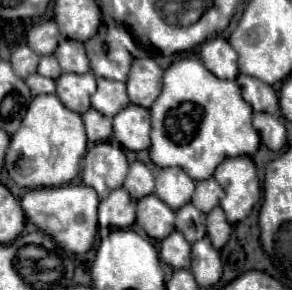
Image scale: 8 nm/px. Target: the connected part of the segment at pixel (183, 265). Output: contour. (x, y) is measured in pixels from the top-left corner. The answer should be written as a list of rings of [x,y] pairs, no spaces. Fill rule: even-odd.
[[[172,231],[160,243],[160,259],[174,269],[190,269],[190,243],[180,231]]]

